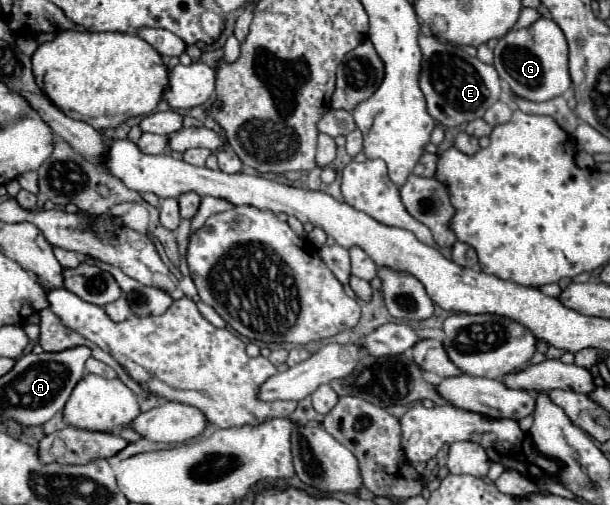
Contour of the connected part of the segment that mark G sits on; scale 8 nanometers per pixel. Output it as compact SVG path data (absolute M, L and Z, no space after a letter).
M541 17L531 27L511 29L495 45L493 67L499 77L509 85L511 93L527 101L549 101L563 95L573 83L567 67L567 41L563 31L553 19Z

